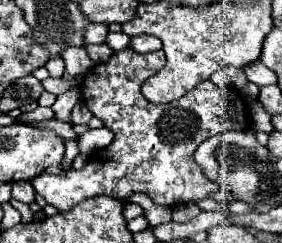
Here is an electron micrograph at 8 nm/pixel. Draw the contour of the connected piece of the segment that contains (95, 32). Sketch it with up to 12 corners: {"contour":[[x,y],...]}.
{"contour":[[103,25],[83,29],[86,45],[105,42],[109,29]]}

